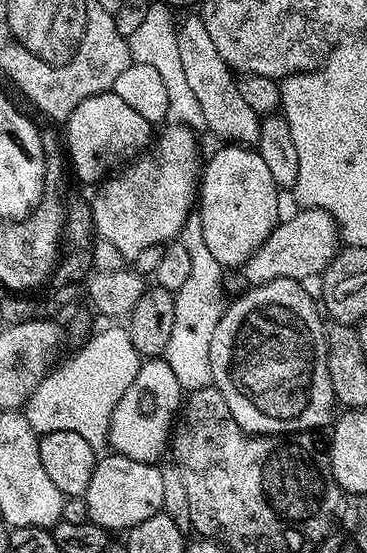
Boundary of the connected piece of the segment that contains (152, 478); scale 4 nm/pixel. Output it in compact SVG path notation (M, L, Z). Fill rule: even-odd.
M112 452L111 457L100 456L95 463L93 479L85 494L87 516L95 524L108 531L123 529L129 531L137 523L145 523L163 509L165 483L163 469L149 461L134 461Z

